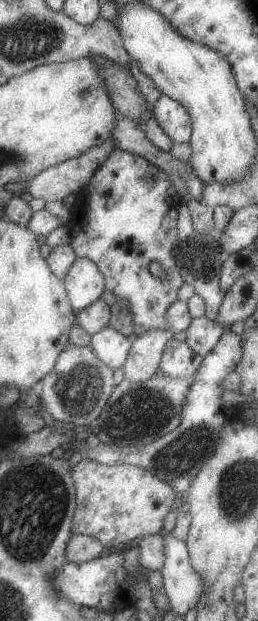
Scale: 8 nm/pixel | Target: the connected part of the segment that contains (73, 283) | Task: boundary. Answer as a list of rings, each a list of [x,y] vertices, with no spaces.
[[[84,257],[74,259],[63,283],[74,312],[98,300],[105,289],[103,276],[97,266]]]

